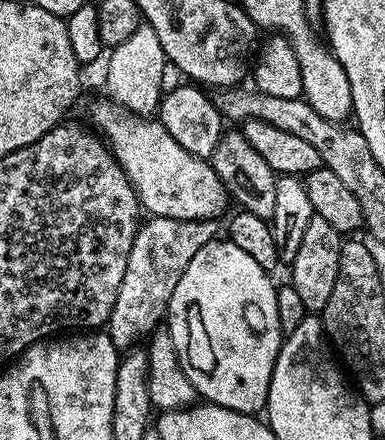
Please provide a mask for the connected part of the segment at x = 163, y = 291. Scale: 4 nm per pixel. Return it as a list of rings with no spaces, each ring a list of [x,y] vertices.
[[[151,217],[135,230],[129,263],[125,263],[125,279],[121,279],[111,318],[105,326],[116,349],[126,351],[132,348],[142,333],[150,335],[164,324],[167,304],[173,299],[177,283],[181,283],[181,275],[185,275],[185,267],[189,267],[189,259],[193,259],[205,243],[216,240],[215,225],[214,220],[182,221]]]

